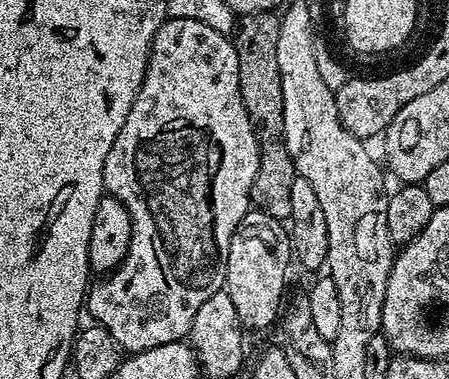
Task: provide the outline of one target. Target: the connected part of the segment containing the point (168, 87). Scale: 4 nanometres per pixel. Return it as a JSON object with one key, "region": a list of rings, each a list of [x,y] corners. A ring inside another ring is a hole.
{"region":[[[166,18],[159,26],[159,30],[153,39],[153,45],[149,51],[149,61],[147,62],[147,70],[145,77],[141,83],[139,94],[135,98],[135,102],[131,106],[131,110],[127,114],[127,122],[123,122],[123,130],[119,130],[119,134],[115,138],[115,146],[111,146],[111,154],[107,154],[107,162],[103,166],[103,182],[105,183],[105,191],[108,195],[115,196],[123,202],[123,206],[127,206],[127,214],[131,214],[131,246],[127,250],[127,258],[114,271],[108,273],[104,278],[92,285],[87,293],[87,312],[93,315],[92,319],[96,323],[101,324],[109,333],[111,338],[115,338],[115,342],[119,342],[119,346],[126,353],[146,352],[155,346],[163,346],[167,342],[175,342],[176,340],[184,341],[191,330],[191,322],[195,322],[195,314],[199,314],[199,306],[203,306],[203,302],[207,302],[207,298],[211,298],[211,294],[222,291],[225,286],[225,271],[227,270],[227,250],[231,246],[231,238],[235,234],[235,230],[239,226],[239,222],[251,211],[251,182],[255,182],[255,174],[259,170],[259,146],[257,145],[257,133],[253,130],[253,124],[249,120],[247,110],[243,106],[243,98],[239,90],[239,58],[237,51],[233,45],[232,39],[228,35],[213,30],[209,26],[203,25],[201,22],[191,21],[190,18]]]}

